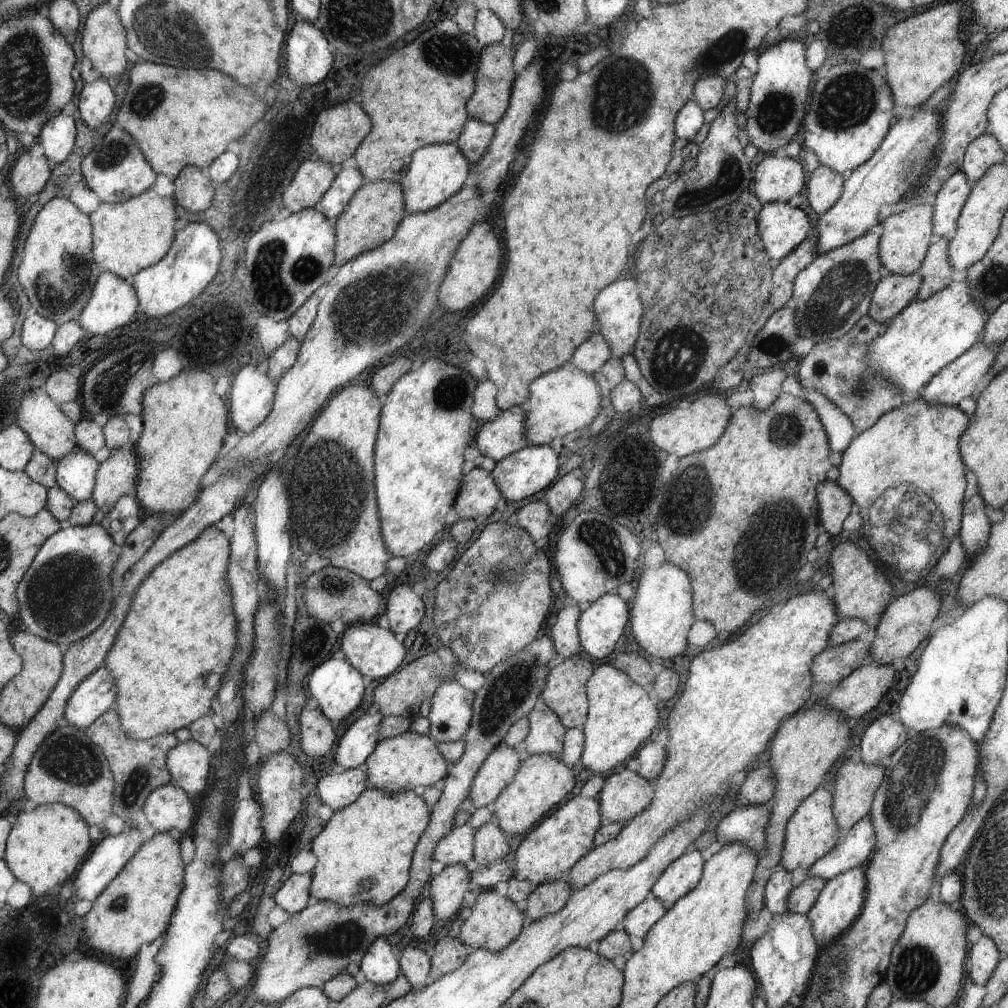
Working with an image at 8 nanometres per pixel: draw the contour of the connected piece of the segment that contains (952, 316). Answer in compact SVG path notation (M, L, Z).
M962 275L957 276L949 286L934 296L926 300L916 298L913 303L908 304L903 312L889 322L886 332L868 346L866 360L872 368L876 368L876 372L880 372L880 376L886 376L888 380L892 378L900 386L900 392L904 392L909 398L916 396L918 390L930 382L942 368L954 362L980 340L988 316L984 308L980 308L980 304L972 300L968 282Z

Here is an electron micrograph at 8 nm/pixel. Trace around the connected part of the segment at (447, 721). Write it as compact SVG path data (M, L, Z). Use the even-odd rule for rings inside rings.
M446 680L436 688L436 693L432 700L430 714L429 736L438 744L439 753L444 758L455 764L462 758L465 752L465 742L461 740L462 736L471 728L474 721L474 702L476 694L466 690L459 683L453 680Z

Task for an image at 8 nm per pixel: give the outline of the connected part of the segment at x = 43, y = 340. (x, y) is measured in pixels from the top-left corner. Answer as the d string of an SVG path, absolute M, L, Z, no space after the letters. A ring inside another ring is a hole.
M33 311L28 313L22 326L22 344L30 350L42 350L48 348L54 339L58 325L50 318L44 318Z

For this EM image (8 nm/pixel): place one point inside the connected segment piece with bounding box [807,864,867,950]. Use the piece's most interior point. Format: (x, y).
(840, 902)

